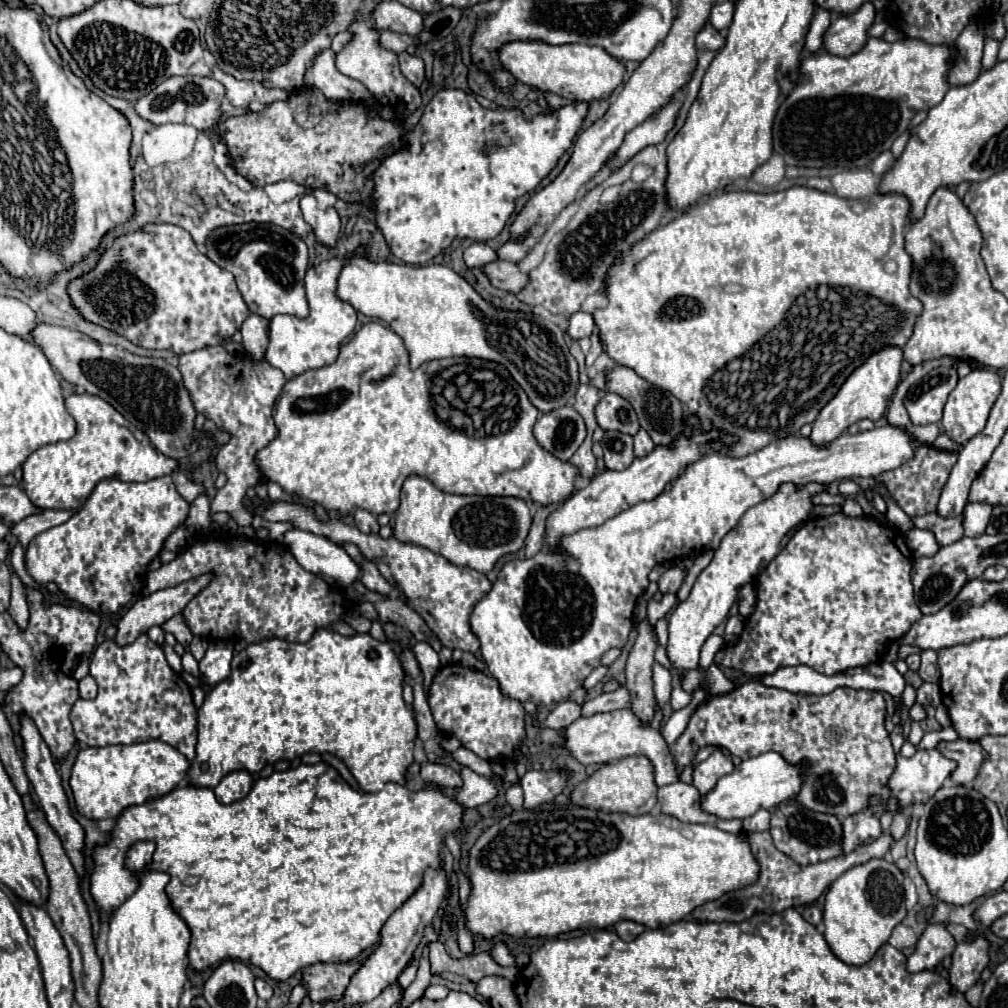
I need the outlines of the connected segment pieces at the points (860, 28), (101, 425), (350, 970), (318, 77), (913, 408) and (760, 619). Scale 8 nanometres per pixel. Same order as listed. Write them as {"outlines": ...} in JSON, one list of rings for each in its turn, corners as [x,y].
{"outlines":[[[[862,4],[852,14],[834,14],[828,30],[822,36],[822,52],[834,56],[852,56],[868,40],[866,28],[874,22],[874,6]]],[[[72,394],[66,398],[66,408],[76,420],[76,434],[66,442],[38,448],[22,466],[24,492],[36,506],[44,510],[78,510],[86,504],[96,484],[106,478],[118,478],[122,482],[148,482],[168,476],[180,468],[178,460],[162,456],[150,444],[146,448],[138,442],[130,432],[130,422],[106,400],[92,394]]],[[[362,962],[344,964],[312,964],[304,970],[300,984],[306,988],[312,1002],[338,1002],[346,992],[346,984],[360,970]]],[[[326,50],[314,60],[304,76],[304,82],[306,86],[318,88],[328,100],[362,100],[368,104],[378,104],[378,100],[368,92],[364,84],[338,72],[332,50]]],[[[934,368],[930,374],[926,374],[920,382],[912,384],[904,406],[908,410],[908,416],[914,424],[932,424],[940,422],[942,408],[948,400],[948,394],[954,390],[958,382],[956,368]]],[[[842,512],[828,518],[812,518],[796,530],[780,554],[756,578],[756,610],[746,620],[738,644],[724,646],[714,660],[754,678],[784,666],[804,664],[824,676],[832,676],[848,668],[880,662],[886,648],[922,618],[910,580],[912,562],[914,556],[904,536],[888,524],[868,516],[850,518]]]]}

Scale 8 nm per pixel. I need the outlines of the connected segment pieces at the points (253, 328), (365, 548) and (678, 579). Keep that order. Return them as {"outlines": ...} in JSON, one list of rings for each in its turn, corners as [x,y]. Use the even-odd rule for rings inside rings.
{"outlines":[[[[250,314],[244,320],[240,332],[244,338],[242,344],[246,354],[254,360],[262,360],[266,352],[266,344],[268,344],[268,320],[258,314]]],[[[252,496],[248,498],[250,506],[252,506],[252,514],[268,520],[268,522],[290,522],[294,528],[324,536],[336,544],[346,544],[352,542],[358,546],[360,554],[374,562],[376,568],[380,570],[380,574],[394,584],[400,590],[400,596],[408,602],[410,608],[414,608],[430,626],[430,630],[438,636],[438,640],[442,642],[442,646],[454,650],[466,650],[476,654],[480,644],[478,638],[470,632],[470,612],[474,610],[474,604],[486,596],[486,592],[490,590],[490,580],[472,570],[472,568],[460,568],[450,564],[444,556],[434,554],[422,546],[412,546],[412,544],[402,544],[398,542],[394,536],[384,540],[378,534],[364,534],[360,532],[356,526],[344,524],[340,518],[328,518],[328,520],[320,520],[316,516],[316,512],[312,508],[306,506],[298,506],[298,504],[288,504],[288,502],[278,502],[278,500],[270,500],[270,498],[260,498],[260,496]]],[[[672,566],[672,568],[668,568],[668,570],[660,576],[660,580],[658,580],[658,590],[660,590],[662,594],[676,594],[676,592],[680,590],[684,578],[686,578],[686,570],[682,570],[682,568],[678,568],[678,566]]]]}

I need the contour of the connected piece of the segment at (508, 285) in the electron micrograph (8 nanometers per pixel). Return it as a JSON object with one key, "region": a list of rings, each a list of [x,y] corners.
{"region":[[[506,260],[488,262],[482,266],[482,272],[488,276],[488,280],[494,288],[508,290],[512,294],[520,292],[528,280],[528,276],[522,274],[514,262],[506,262]]]}

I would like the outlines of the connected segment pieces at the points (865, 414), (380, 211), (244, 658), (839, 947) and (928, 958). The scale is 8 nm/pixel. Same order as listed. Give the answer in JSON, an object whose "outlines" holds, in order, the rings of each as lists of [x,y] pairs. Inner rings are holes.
{"outlines":[[[[884,346],[882,350],[868,356],[868,360],[846,378],[846,382],[840,386],[840,390],[834,394],[834,398],[822,408],[822,412],[814,420],[812,434],[810,434],[812,442],[828,444],[834,438],[838,438],[842,432],[846,432],[846,428],[850,424],[854,424],[862,418],[878,420],[886,412],[888,402],[900,382],[900,364],[902,364],[902,348],[900,346]]],[[[444,88],[440,92],[434,94],[434,98],[428,102],[428,106],[424,108],[424,114],[420,118],[420,122],[406,132],[404,140],[408,142],[408,148],[402,148],[400,152],[388,156],[382,160],[380,168],[374,172],[374,204],[376,204],[376,220],[378,220],[378,228],[382,230],[382,234],[386,236],[386,242],[392,250],[392,254],[408,264],[426,264],[428,260],[432,260],[436,254],[440,254],[444,248],[448,248],[452,244],[454,238],[472,238],[472,240],[478,240],[478,242],[486,242],[486,240],[492,240],[496,238],[502,228],[506,226],[508,218],[512,216],[514,208],[516,208],[516,200],[522,198],[524,194],[532,192],[538,188],[538,184],[554,170],[554,166],[558,164],[560,156],[572,146],[572,140],[576,136],[576,132],[580,130],[582,126],[582,120],[586,116],[586,110],[588,106],[586,104],[570,104],[570,106],[564,106],[548,116],[536,116],[532,122],[526,122],[522,112],[516,110],[516,108],[498,108],[498,110],[488,110],[488,108],[482,108],[478,104],[478,100],[472,96],[472,94],[466,94],[462,90],[456,90],[456,88]]],[[[320,628],[304,644],[282,638],[266,638],[250,644],[234,656],[232,674],[212,688],[198,710],[198,744],[188,772],[190,780],[196,786],[214,788],[222,776],[236,770],[260,772],[266,764],[278,760],[292,760],[306,752],[330,752],[344,760],[364,792],[378,792],[388,782],[406,786],[406,774],[414,762],[412,752],[418,726],[416,714],[406,708],[402,698],[404,678],[406,672],[398,642],[380,642],[368,632],[340,636],[328,628]],[[372,650],[376,658],[370,658]]],[[[870,860],[844,872],[828,888],[824,906],[824,938],[830,950],[846,964],[866,964],[888,942],[894,926],[906,916],[904,876],[886,860]]],[[[930,924],[930,928],[924,930],[920,936],[916,950],[906,960],[908,972],[922,972],[922,970],[934,970],[936,964],[954,952],[954,938],[948,934],[944,924]]]]}

